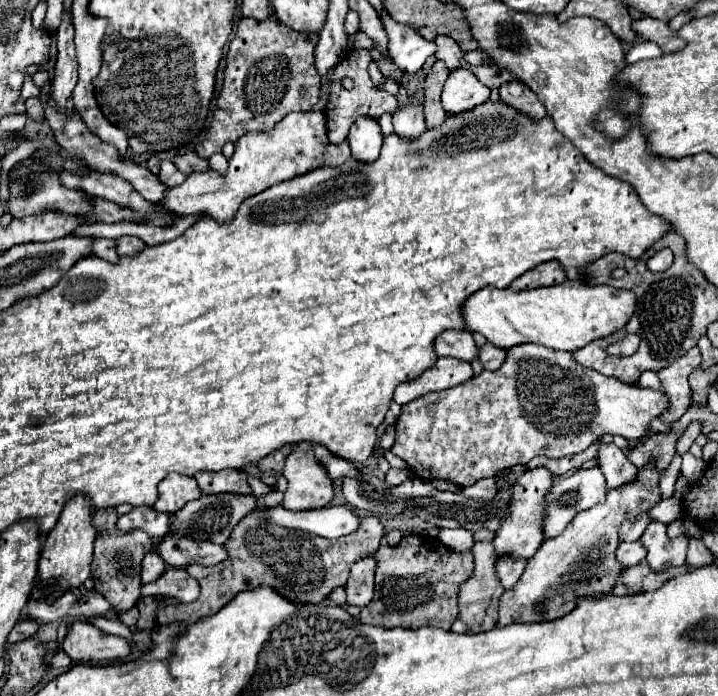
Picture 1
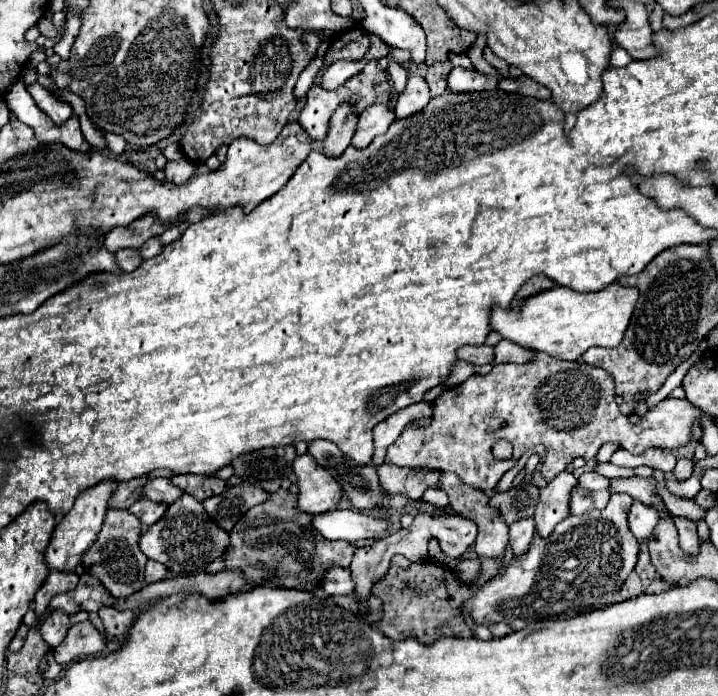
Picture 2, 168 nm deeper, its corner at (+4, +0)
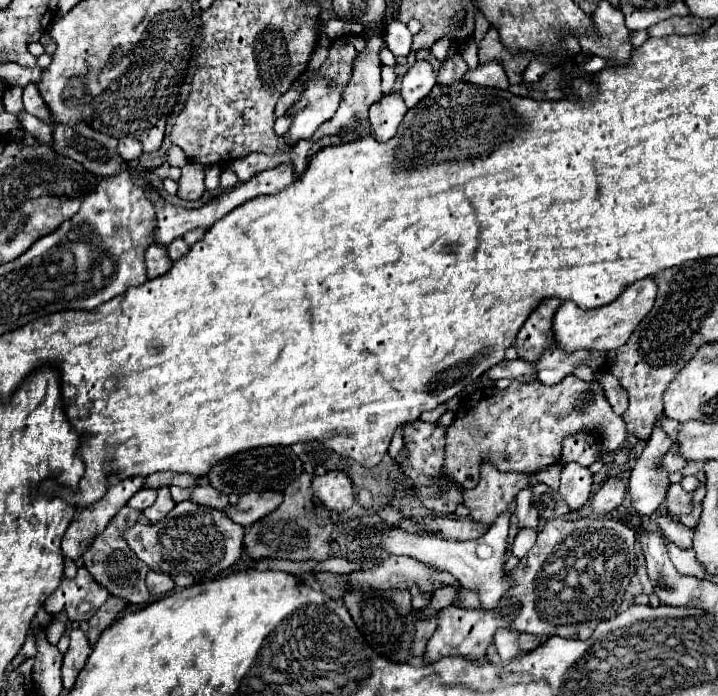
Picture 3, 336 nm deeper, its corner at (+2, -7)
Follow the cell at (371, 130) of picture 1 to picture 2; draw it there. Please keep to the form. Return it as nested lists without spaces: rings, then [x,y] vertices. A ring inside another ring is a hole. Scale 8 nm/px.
[[[388,104],[368,106],[364,112],[360,112],[360,122],[352,138],[352,146],[366,148],[376,136],[384,134],[394,120],[396,120],[394,110]]]

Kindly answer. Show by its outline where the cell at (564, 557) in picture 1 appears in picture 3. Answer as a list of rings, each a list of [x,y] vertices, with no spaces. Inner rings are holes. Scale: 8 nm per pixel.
[[[574,517],[574,519],[552,519],[552,521],[546,521],[546,525],[542,527],[542,531],[538,531],[538,539],[536,539],[536,545],[530,549],[530,553],[520,559],[518,567],[510,571],[510,579],[512,579],[512,587],[504,593],[504,597],[498,601],[498,607],[496,609],[462,609],[462,607],[456,607],[456,605],[450,605],[446,609],[442,609],[440,613],[440,621],[438,621],[438,629],[434,631],[434,635],[430,637],[430,645],[426,647],[426,657],[424,657],[424,663],[430,663],[430,661],[438,661],[440,657],[446,657],[446,655],[464,655],[468,659],[482,659],[484,653],[486,653],[486,647],[494,641],[494,633],[498,629],[508,629],[508,631],[520,631],[520,633],[530,633],[530,635],[560,635],[560,637],[580,637],[580,639],[588,639],[596,625],[600,621],[606,621],[610,619],[612,615],[618,613],[620,609],[620,603],[622,603],[622,597],[626,593],[626,587],[634,575],[634,559],[636,559],[636,535],[634,531],[622,521],[622,519],[614,519],[614,517]]]

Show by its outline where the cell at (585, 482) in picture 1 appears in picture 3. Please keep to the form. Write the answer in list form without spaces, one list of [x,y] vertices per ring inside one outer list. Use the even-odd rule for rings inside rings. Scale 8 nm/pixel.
[[[612,477],[612,479],[608,479],[608,481],[590,497],[590,511],[596,513],[596,515],[606,515],[606,513],[614,511],[614,509],[622,503],[624,495],[626,495],[626,485],[624,485],[620,479]]]

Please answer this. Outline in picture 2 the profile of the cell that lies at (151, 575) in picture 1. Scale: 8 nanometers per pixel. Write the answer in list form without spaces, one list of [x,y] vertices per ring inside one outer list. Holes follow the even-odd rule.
[[[148,560],[146,564],[146,584],[152,584],[152,582],[160,582],[166,578],[166,566],[160,564],[160,562],[154,562],[154,560]]]

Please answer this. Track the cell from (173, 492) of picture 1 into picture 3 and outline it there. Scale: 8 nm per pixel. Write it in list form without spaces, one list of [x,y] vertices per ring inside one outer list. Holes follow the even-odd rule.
[[[140,489],[140,491],[128,501],[128,505],[134,507],[134,509],[138,509],[138,511],[144,511],[144,509],[150,507],[154,501],[156,501],[156,489]]]

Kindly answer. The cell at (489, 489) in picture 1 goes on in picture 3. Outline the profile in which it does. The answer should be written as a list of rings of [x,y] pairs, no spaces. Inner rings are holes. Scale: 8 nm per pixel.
[[[522,489],[522,493],[518,493],[516,497],[516,511],[514,515],[518,517],[518,529],[536,529],[538,527],[538,513],[532,507],[530,501],[530,489]]]

